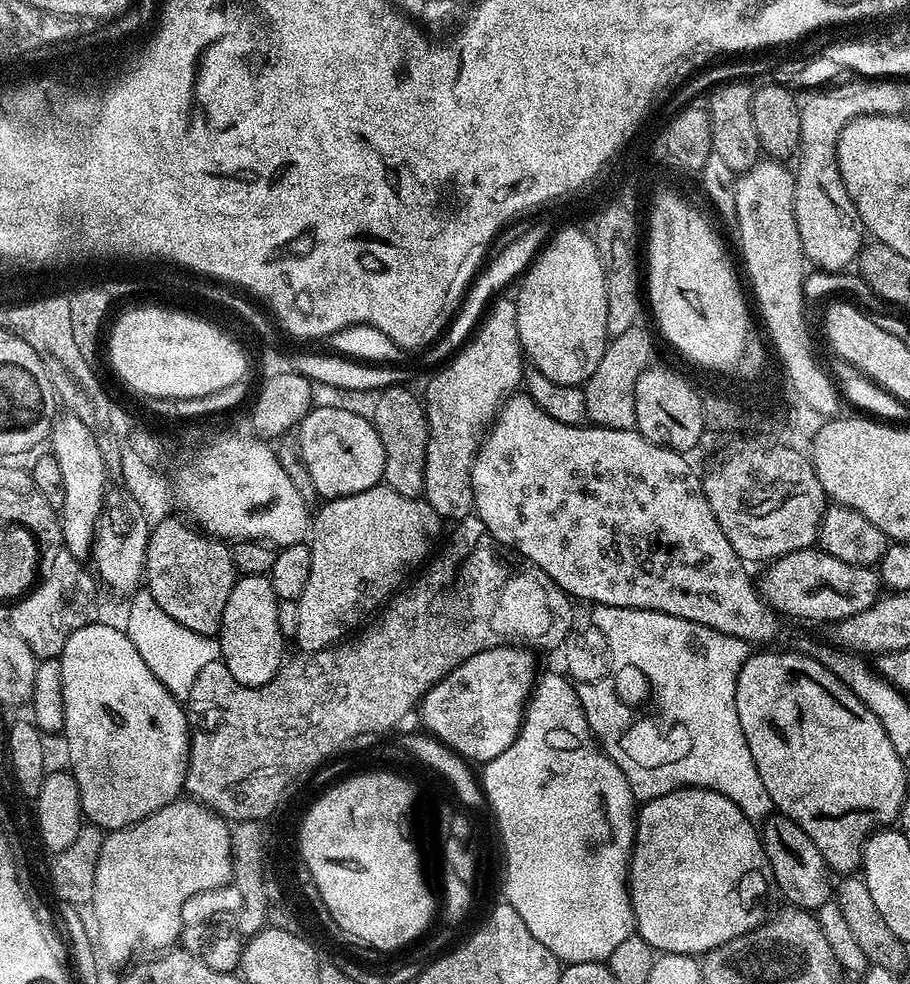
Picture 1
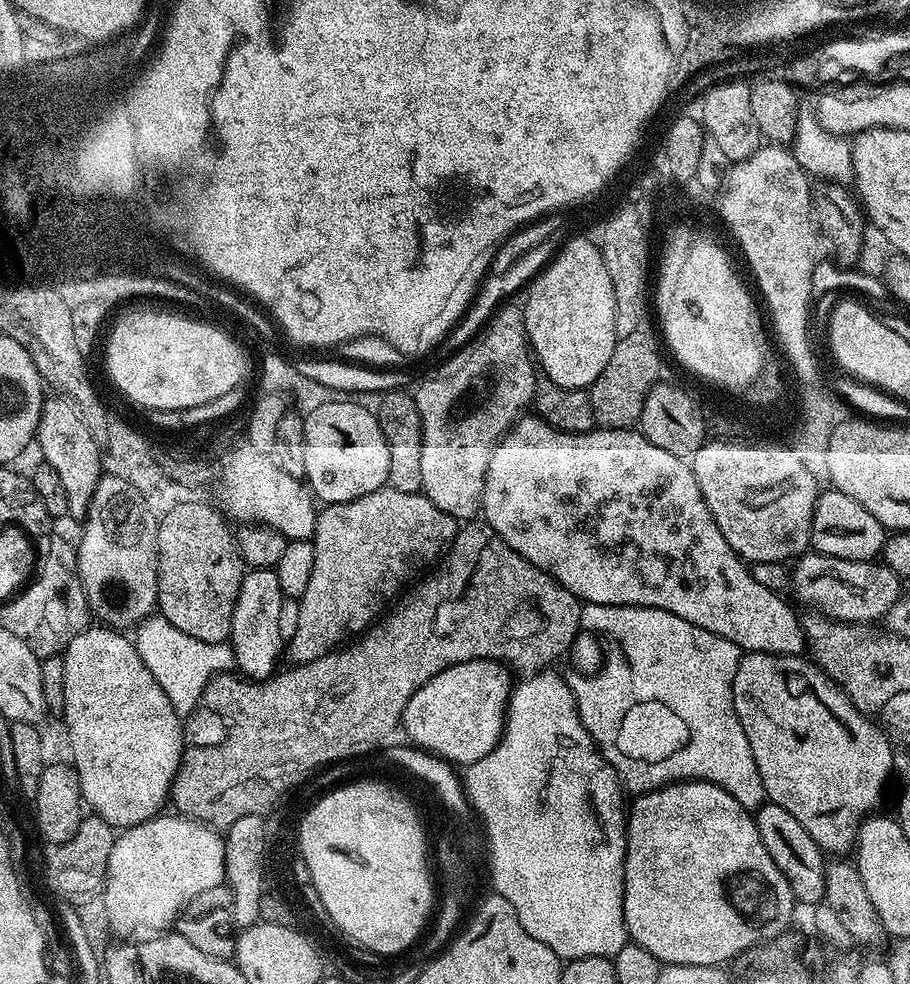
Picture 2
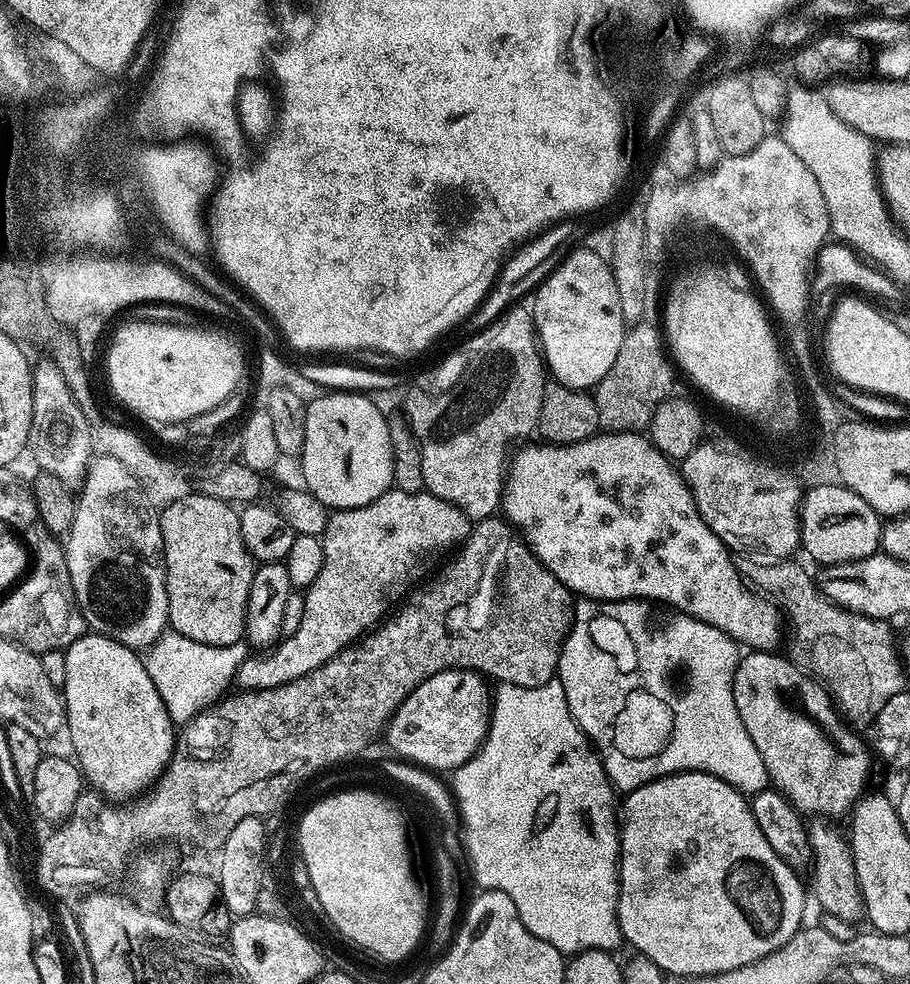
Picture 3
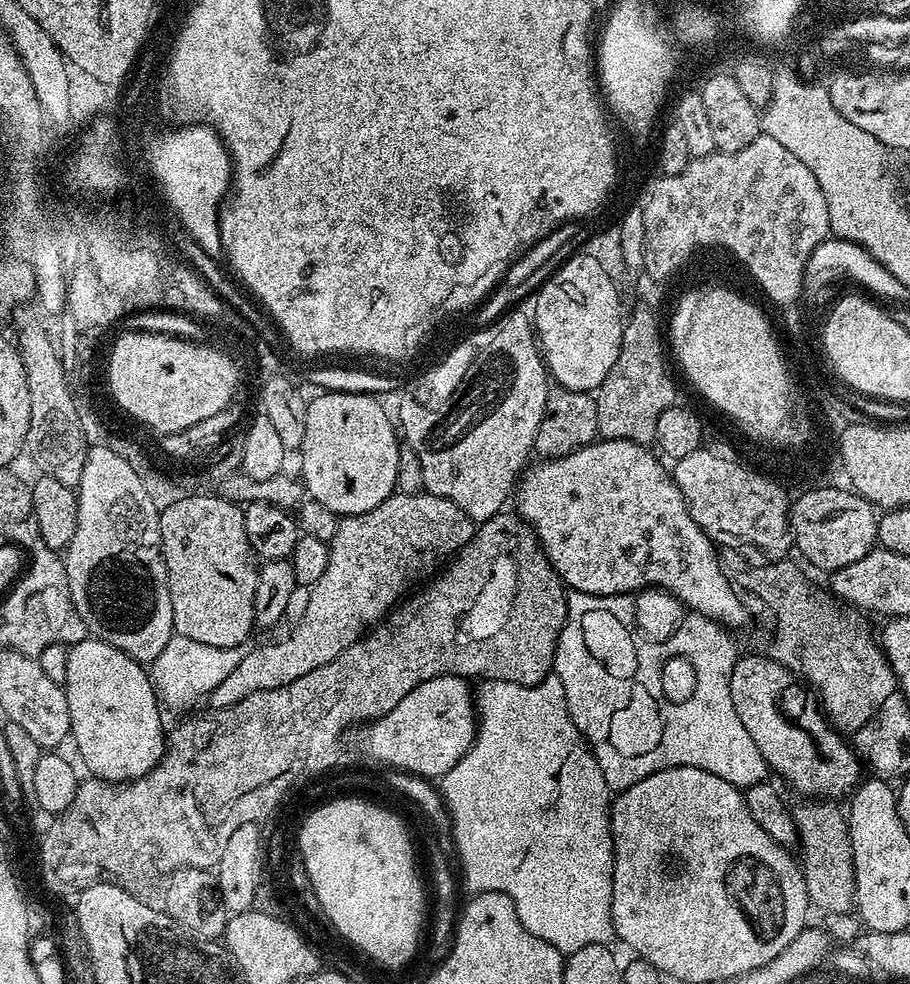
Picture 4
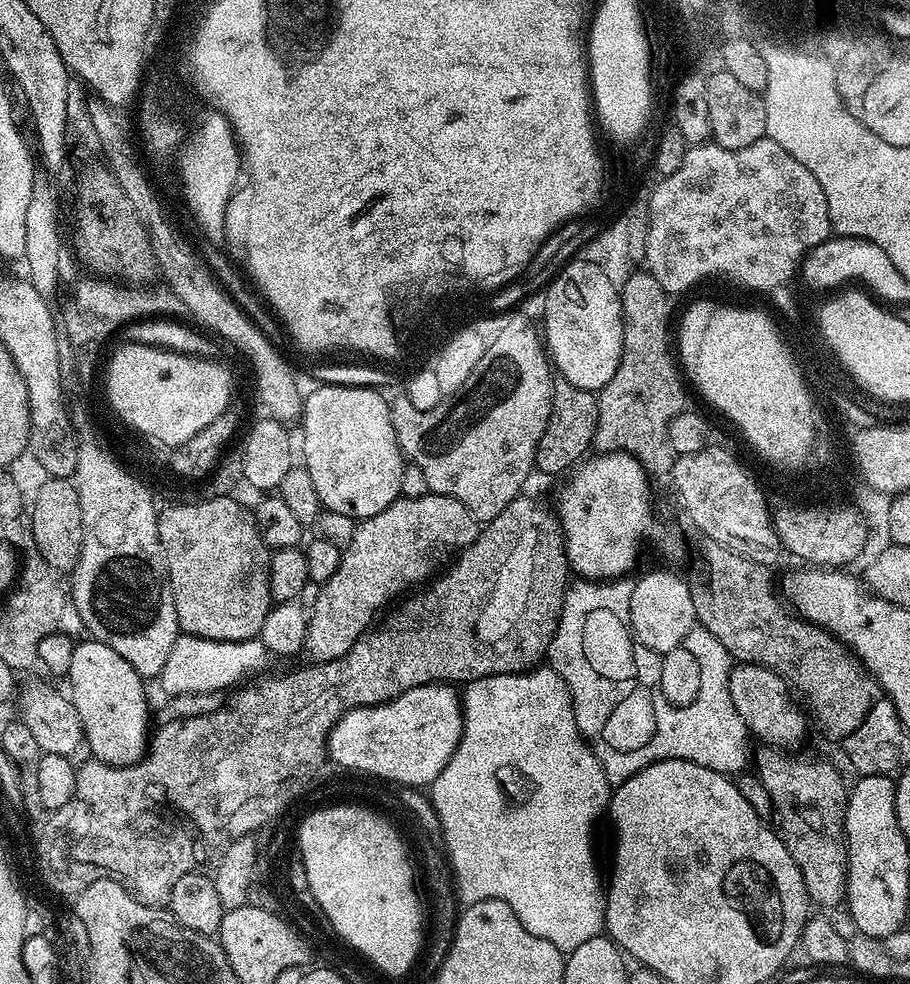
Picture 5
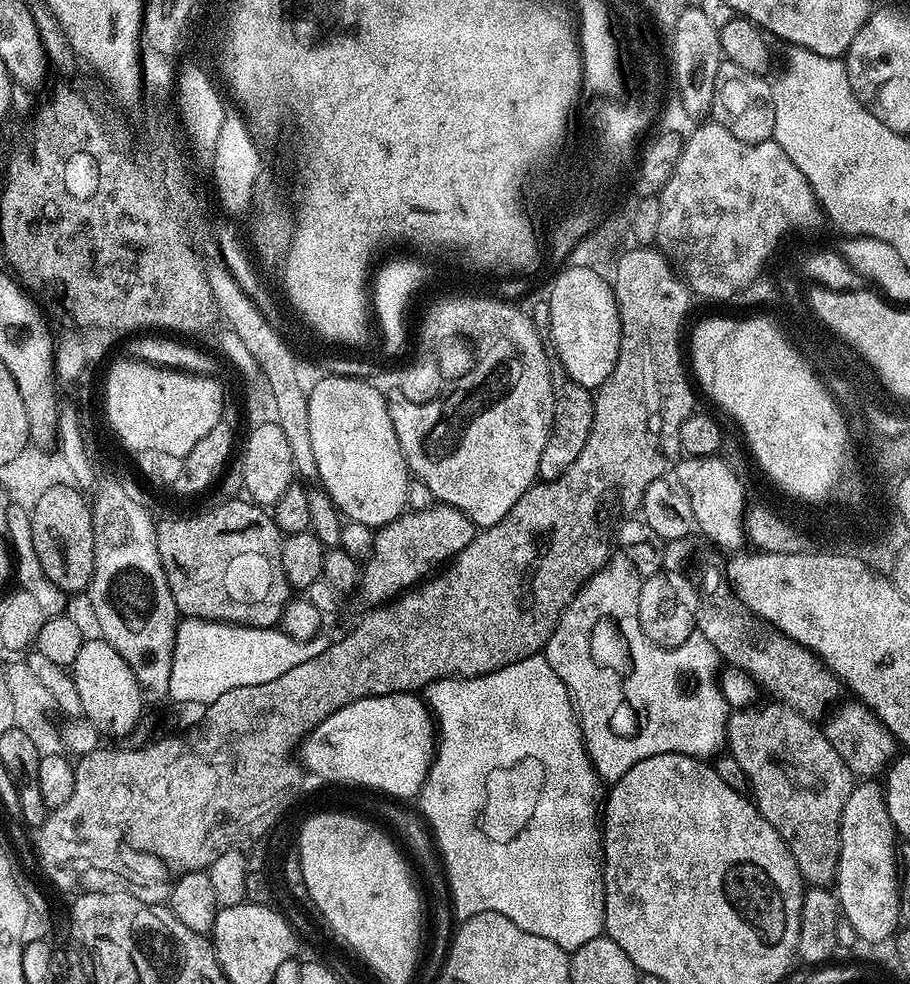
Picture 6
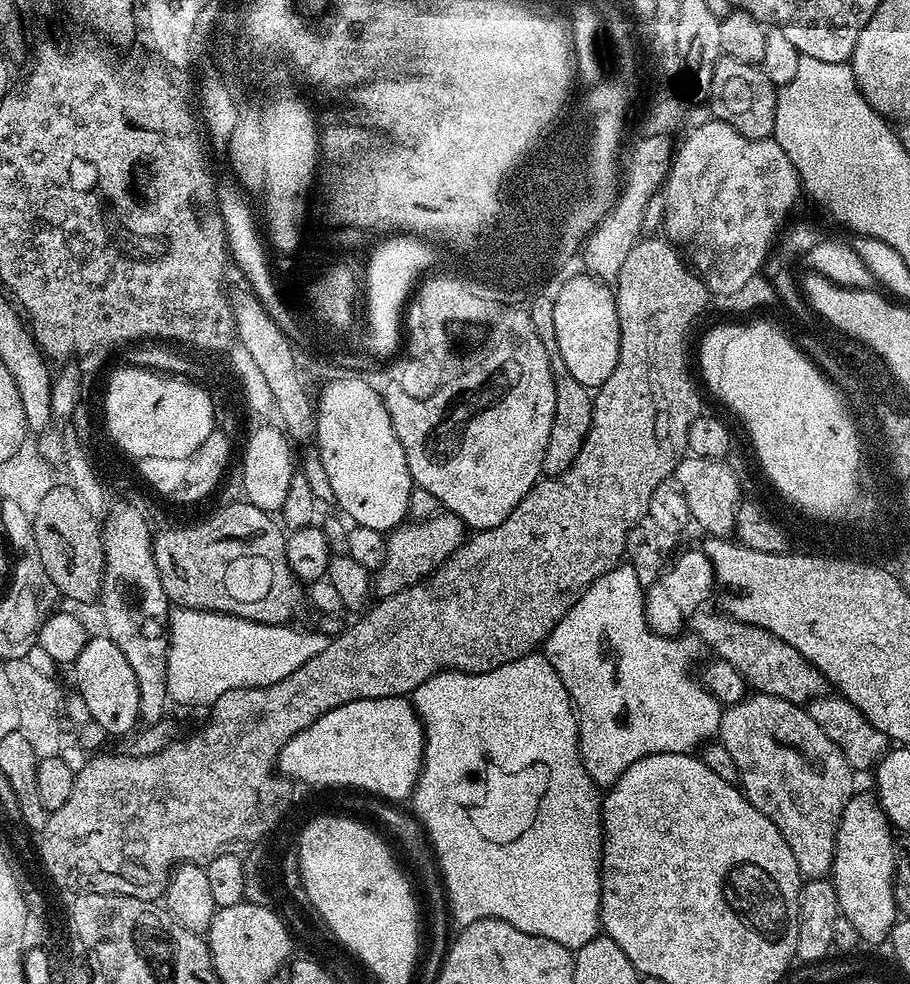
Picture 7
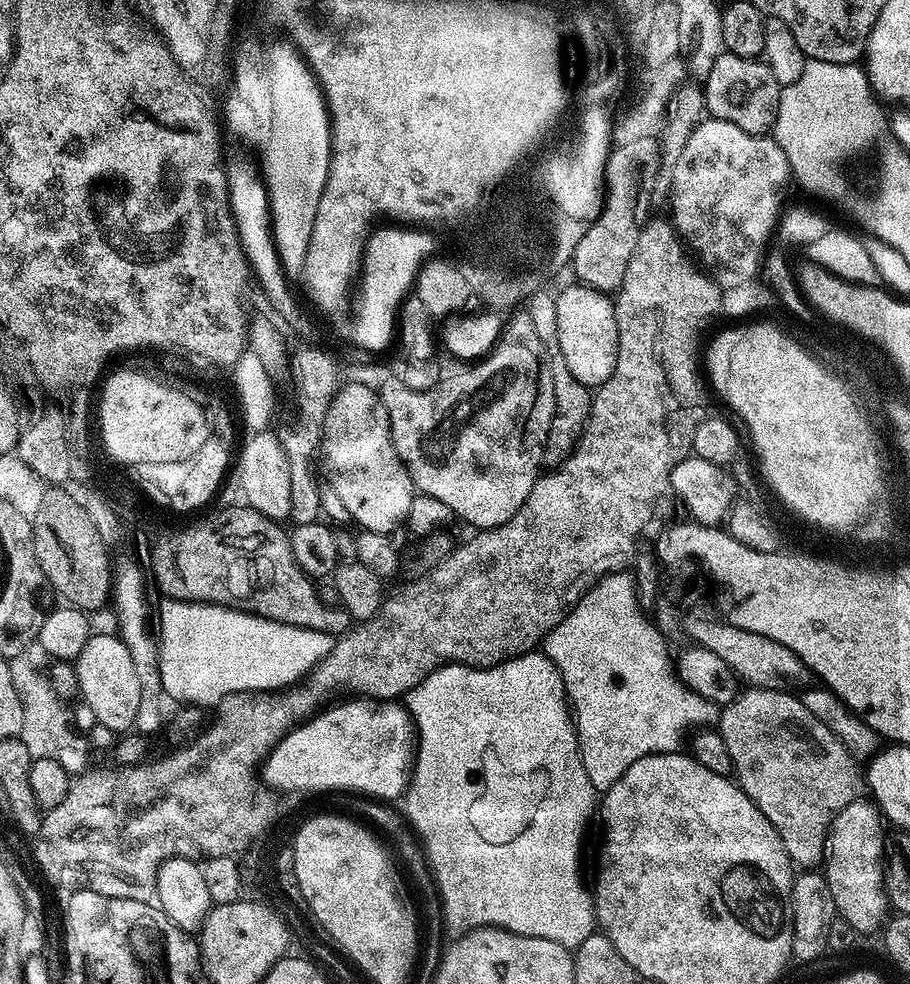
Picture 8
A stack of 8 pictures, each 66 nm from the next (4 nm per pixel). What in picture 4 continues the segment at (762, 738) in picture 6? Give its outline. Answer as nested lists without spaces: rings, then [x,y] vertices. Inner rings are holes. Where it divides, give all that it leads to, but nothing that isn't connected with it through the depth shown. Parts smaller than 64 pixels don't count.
[[[808,798],[804,804],[795,805],[796,835],[798,837],[799,859],[802,861],[802,871],[808,899],[813,905],[820,907],[821,913],[846,914],[853,911],[856,906],[856,871],[854,870],[854,858],[852,857],[852,843],[848,837],[848,822],[839,803],[828,798]]]

